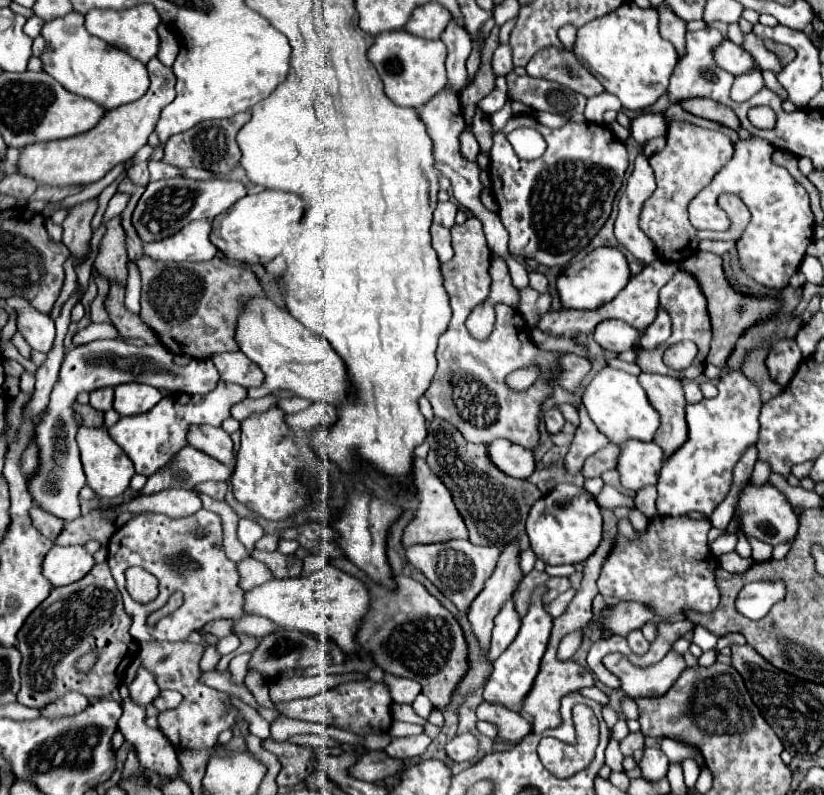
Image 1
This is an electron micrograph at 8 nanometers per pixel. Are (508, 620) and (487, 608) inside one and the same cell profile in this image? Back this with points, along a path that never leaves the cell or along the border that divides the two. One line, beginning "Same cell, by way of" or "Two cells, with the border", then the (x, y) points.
Two cells, with the border (487, 652), (490, 650), (490, 641), (492, 638), (495, 618), (499, 615), (501, 608), (503, 608), (503, 606), (510, 599), (513, 598)

